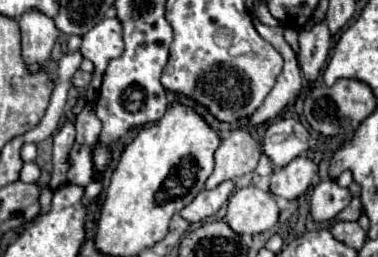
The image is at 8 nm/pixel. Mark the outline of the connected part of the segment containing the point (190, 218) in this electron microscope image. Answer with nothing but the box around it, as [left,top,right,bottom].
[179,180,235,222]

